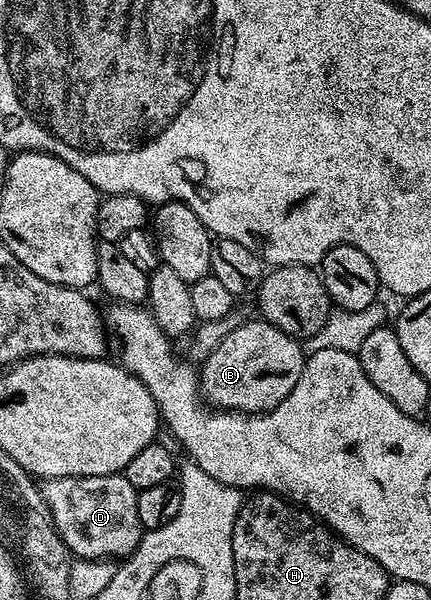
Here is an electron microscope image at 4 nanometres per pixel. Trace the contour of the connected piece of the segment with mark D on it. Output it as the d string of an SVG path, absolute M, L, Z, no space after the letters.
M126 475L53 476L42 481L41 491L46 511L72 557L81 560L126 558L143 537L145 530L141 518L137 518L139 493Z

